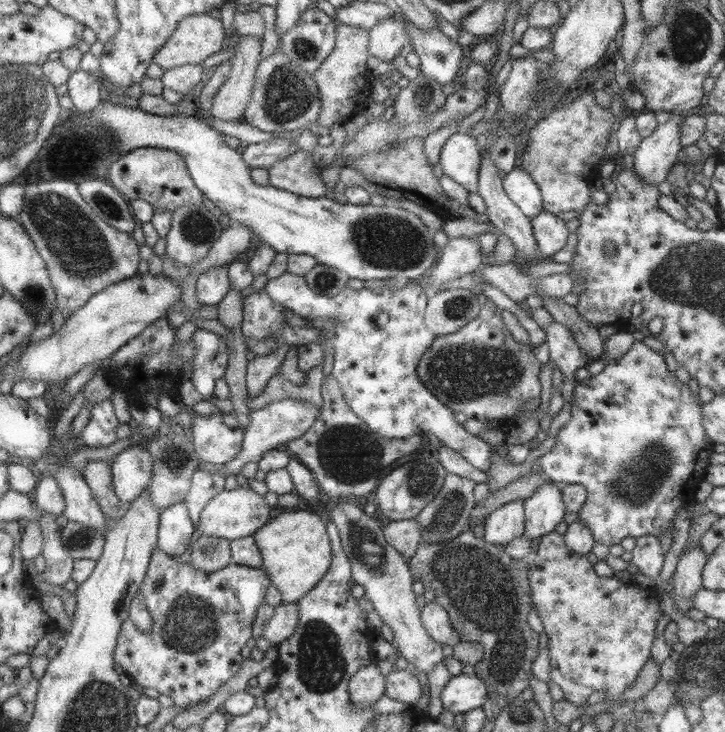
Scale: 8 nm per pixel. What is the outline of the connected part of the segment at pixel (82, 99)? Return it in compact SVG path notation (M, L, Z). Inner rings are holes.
M77 69L69 75L66 82L73 112L88 113L102 100L102 84L97 74Z

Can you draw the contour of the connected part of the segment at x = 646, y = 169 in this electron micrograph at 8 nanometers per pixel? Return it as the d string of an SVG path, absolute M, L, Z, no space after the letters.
M684 112L670 113L669 119L657 125L653 132L641 139L633 152L633 171L635 175L647 183L658 185L665 180L667 172L676 162L677 154L682 149L679 143L679 122Z

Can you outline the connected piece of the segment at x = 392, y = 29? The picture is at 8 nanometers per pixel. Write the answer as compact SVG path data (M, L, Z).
M387 17L368 30L368 53L380 61L391 63L407 43L405 21L401 17Z

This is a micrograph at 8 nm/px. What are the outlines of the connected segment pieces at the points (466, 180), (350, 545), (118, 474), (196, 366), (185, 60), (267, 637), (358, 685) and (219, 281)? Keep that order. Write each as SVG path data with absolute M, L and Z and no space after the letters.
M455 131L439 155L442 174L460 184L467 192L477 191L480 148L475 137Z
M355 500L336 501L331 507L329 519L337 527L342 550L349 557L352 584L363 587L364 598L371 601L382 624L391 629L392 644L409 667L415 668L415 672L422 670L429 673L444 658L441 653L442 644L435 642L423 628L419 618L420 608L415 603L416 595L411 591L414 580L405 558L384 540L378 518L365 514Z
M143 445L127 446L112 457L109 466L113 491L119 502L131 502L149 486L151 459Z
M197 329L191 336L195 356L192 358L190 382L203 398L213 395L213 384L226 371L228 352L224 338Z
M209 13L194 14L183 17L157 50L152 62L163 70L169 70L182 65L200 65L203 60L211 57L225 44L226 31L221 27L221 19L213 18Z
M297 602L285 604L279 603L274 607L273 615L261 630L259 643L264 646L268 644L279 644L289 638L297 627Z
M378 660L361 666L349 679L347 694L353 706L359 710L367 709L381 698L385 692L385 676L379 674Z
M228 265L219 266L202 273L195 282L194 296L204 306L217 305L229 289Z

